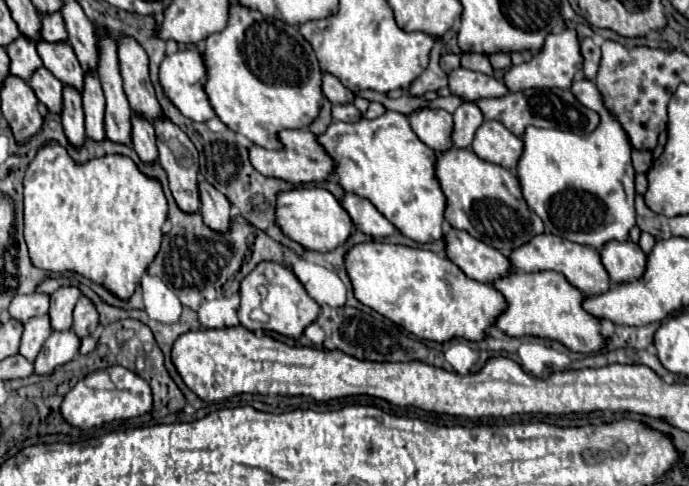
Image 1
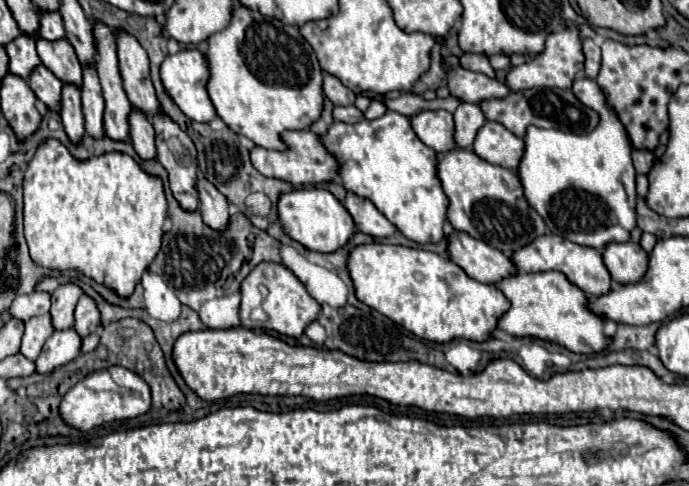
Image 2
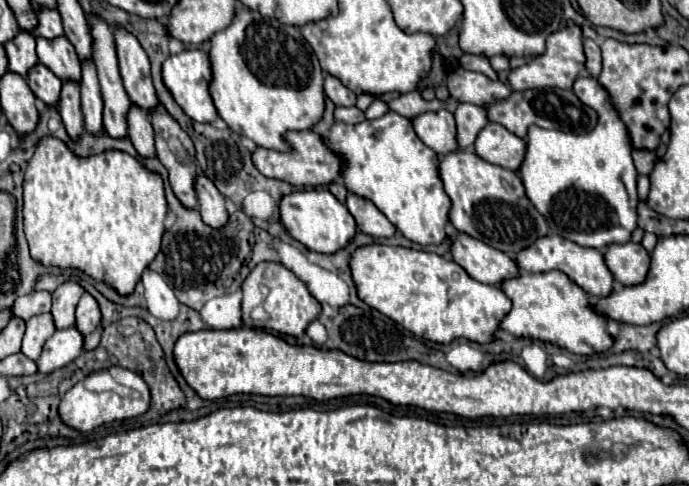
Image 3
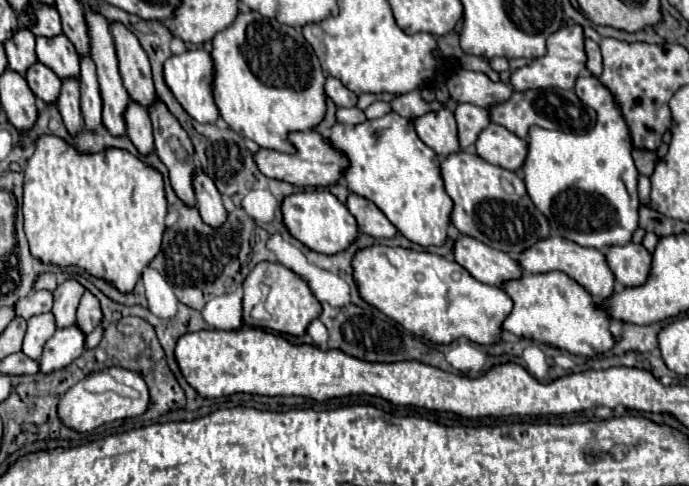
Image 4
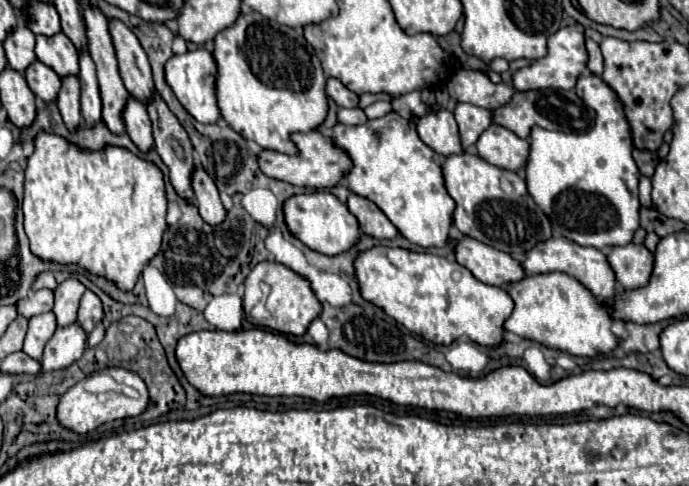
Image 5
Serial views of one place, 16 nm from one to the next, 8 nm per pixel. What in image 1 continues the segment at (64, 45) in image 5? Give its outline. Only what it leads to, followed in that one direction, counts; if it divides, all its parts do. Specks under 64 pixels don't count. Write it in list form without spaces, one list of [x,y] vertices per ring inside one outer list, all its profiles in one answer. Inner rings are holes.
[[[40,40],[36,44],[38,56],[42,58],[44,66],[66,86],[74,86],[76,90],[82,90],[84,84],[84,70],[80,62],[76,60],[76,54],[72,52],[72,46],[68,42],[64,44],[48,44],[46,40]]]

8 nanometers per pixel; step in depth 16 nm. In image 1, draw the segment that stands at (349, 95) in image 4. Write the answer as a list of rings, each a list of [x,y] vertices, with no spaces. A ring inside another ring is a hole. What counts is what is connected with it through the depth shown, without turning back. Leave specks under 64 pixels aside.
[[[324,74],[322,90],[324,90],[324,96],[332,104],[352,104],[354,102],[354,92],[348,90],[346,86],[342,86],[342,82],[332,74]]]

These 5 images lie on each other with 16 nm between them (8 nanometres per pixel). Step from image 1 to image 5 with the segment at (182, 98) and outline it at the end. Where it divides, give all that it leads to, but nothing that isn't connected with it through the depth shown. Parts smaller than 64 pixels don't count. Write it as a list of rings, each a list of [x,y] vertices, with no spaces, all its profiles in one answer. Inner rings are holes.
[[[194,50],[180,56],[172,56],[166,62],[166,82],[174,90],[176,98],[182,106],[202,124],[216,124],[220,116],[220,108],[216,104],[216,60],[208,50]]]

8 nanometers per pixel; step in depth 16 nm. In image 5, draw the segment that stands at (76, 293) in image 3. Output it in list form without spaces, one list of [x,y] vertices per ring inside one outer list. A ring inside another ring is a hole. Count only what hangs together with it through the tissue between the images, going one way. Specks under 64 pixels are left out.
[[[68,278],[64,280],[56,290],[56,304],[54,304],[54,314],[58,320],[58,326],[68,326],[76,320],[78,314],[78,304],[80,304],[80,296],[84,294],[86,286],[76,280],[76,278]]]

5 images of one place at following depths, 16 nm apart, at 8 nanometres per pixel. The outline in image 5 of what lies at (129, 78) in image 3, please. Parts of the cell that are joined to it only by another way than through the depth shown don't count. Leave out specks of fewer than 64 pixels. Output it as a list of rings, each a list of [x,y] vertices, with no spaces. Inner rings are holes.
[[[110,20],[108,26],[110,26],[112,42],[116,48],[118,68],[120,68],[124,86],[134,98],[146,104],[154,92],[152,90],[154,82],[152,82],[152,72],[150,72],[146,52],[140,46],[134,32],[122,20]]]

